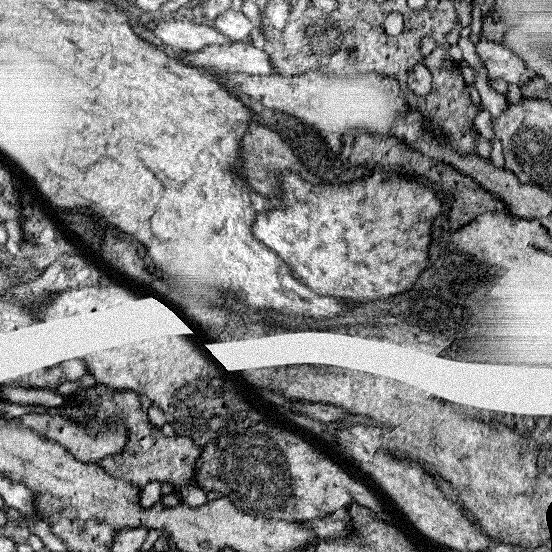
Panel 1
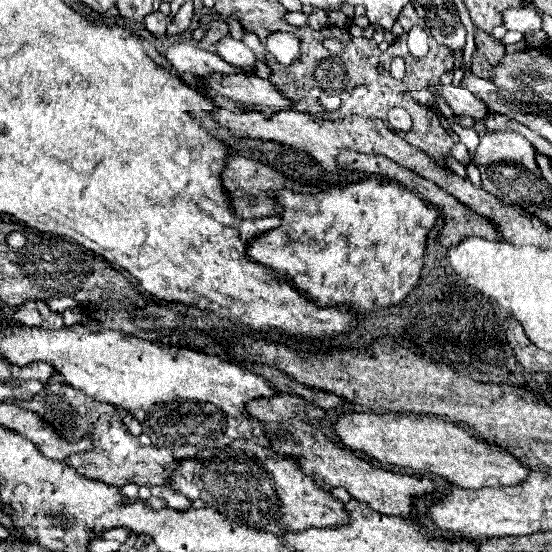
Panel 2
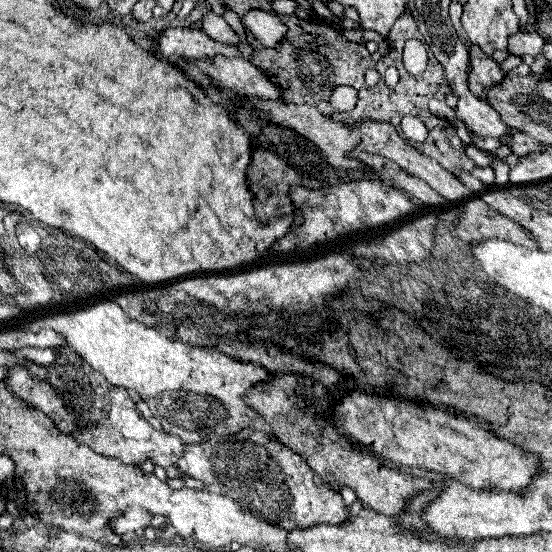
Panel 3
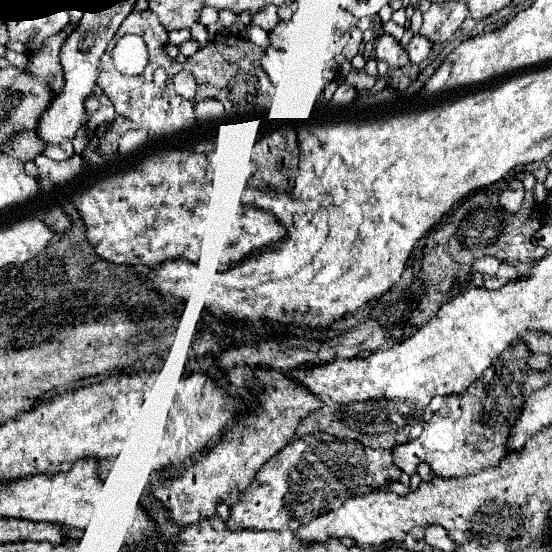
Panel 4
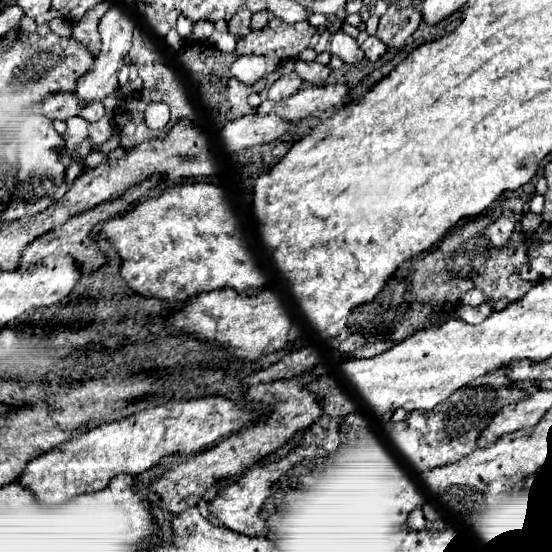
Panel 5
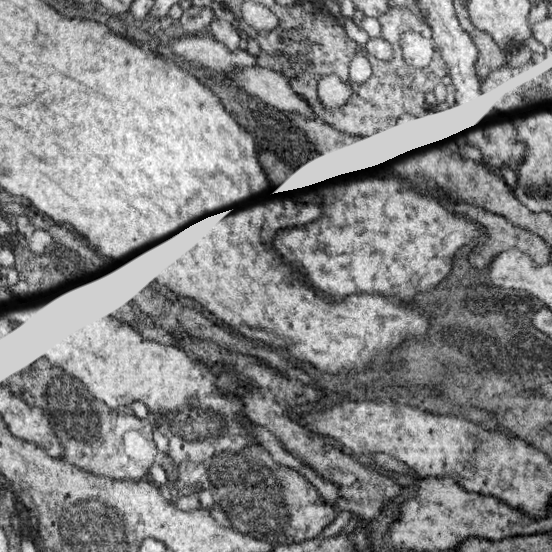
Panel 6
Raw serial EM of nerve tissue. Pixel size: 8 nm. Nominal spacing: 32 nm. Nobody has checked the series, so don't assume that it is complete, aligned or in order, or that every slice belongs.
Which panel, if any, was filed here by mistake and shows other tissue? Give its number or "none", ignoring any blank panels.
none

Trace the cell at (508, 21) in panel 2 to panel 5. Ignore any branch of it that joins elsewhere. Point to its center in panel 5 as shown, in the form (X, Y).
(35, 4)

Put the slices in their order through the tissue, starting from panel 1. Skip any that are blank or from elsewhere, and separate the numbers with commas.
1, 2, 3, 4, 5, 6

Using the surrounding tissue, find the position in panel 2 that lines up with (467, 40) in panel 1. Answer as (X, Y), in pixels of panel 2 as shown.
(462, 81)

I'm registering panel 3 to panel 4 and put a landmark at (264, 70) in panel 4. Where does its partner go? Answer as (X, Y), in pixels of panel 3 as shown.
(285, 35)

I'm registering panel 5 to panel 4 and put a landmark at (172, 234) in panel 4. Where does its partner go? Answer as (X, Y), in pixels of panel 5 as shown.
(218, 264)

